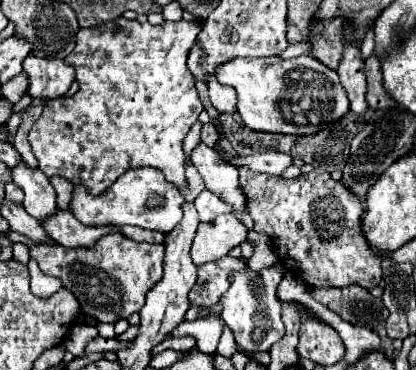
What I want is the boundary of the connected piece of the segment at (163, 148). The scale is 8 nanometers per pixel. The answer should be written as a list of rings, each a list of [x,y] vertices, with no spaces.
[[[119,17],[97,27],[79,29],[75,49],[67,57],[67,63],[75,67],[79,91],[73,97],[49,101],[29,133],[29,143],[39,161],[39,169],[47,177],[59,175],[71,183],[81,183],[93,195],[103,193],[119,175],[137,167],[155,167],[163,171],[165,179],[179,189],[185,189],[189,159],[183,151],[183,139],[203,111],[203,103],[195,89],[195,77],[187,67],[187,55],[199,33],[201,23],[185,19],[151,25]]]

